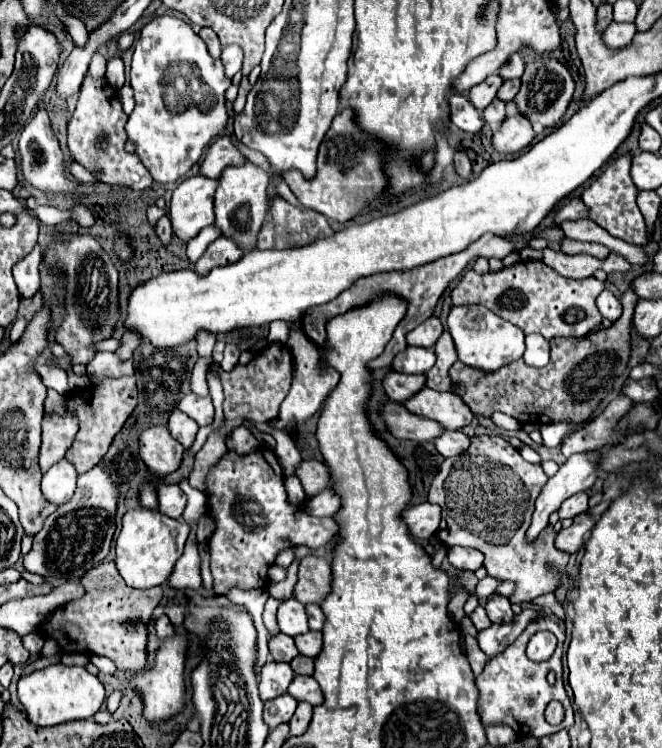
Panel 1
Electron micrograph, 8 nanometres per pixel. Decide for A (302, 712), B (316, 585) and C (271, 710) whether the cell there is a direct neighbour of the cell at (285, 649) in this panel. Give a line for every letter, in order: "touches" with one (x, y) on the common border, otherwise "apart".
A: apart
B: apart
C: apart

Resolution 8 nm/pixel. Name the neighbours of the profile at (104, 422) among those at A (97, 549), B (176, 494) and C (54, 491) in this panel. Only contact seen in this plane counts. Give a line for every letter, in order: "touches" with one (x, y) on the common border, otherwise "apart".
A: touches (89, 469)
B: apart
C: touches (72, 463)

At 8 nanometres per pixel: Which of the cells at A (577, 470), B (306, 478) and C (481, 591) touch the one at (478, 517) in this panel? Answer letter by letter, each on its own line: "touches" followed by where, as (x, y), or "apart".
A: touches (531, 518)
B: apart
C: touches (495, 577)

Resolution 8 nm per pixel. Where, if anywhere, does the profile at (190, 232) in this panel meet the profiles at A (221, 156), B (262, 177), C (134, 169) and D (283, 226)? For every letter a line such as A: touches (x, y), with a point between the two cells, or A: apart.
A: touches (208, 177)
B: touches (213, 202)
C: apart
D: apart

